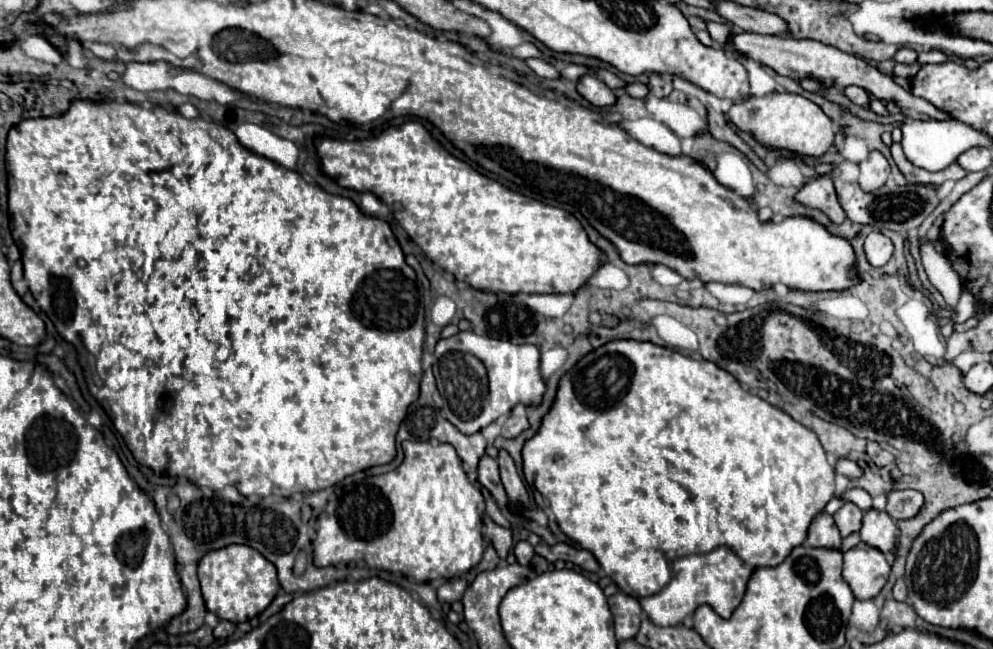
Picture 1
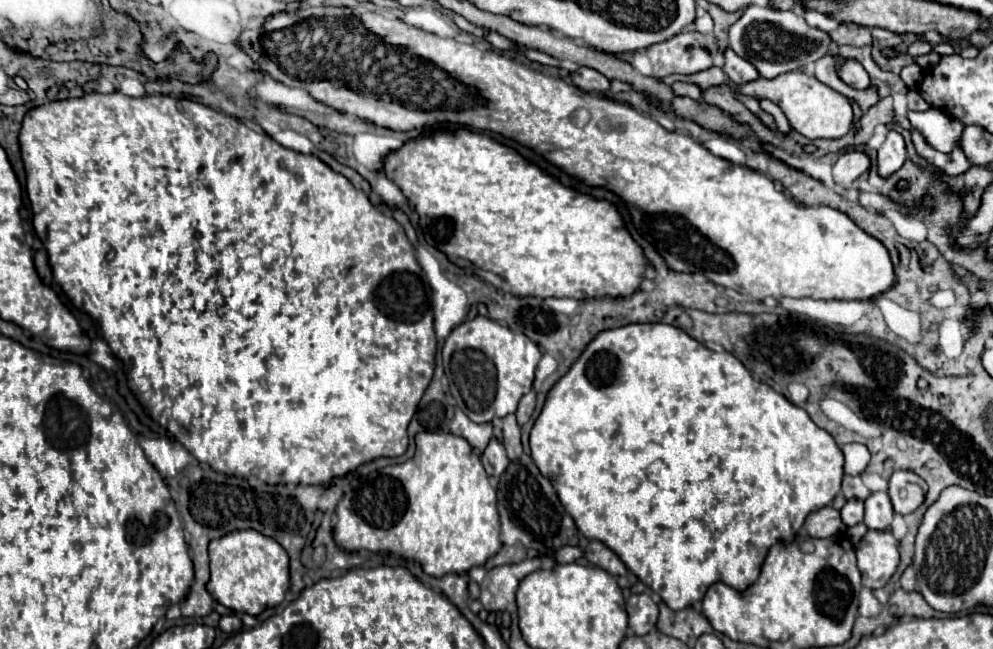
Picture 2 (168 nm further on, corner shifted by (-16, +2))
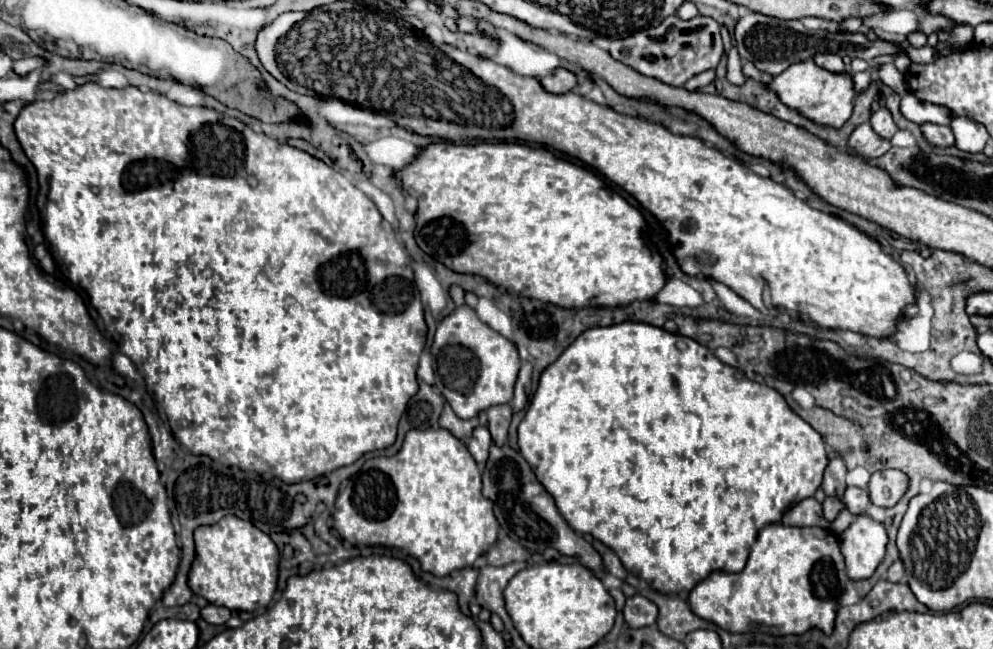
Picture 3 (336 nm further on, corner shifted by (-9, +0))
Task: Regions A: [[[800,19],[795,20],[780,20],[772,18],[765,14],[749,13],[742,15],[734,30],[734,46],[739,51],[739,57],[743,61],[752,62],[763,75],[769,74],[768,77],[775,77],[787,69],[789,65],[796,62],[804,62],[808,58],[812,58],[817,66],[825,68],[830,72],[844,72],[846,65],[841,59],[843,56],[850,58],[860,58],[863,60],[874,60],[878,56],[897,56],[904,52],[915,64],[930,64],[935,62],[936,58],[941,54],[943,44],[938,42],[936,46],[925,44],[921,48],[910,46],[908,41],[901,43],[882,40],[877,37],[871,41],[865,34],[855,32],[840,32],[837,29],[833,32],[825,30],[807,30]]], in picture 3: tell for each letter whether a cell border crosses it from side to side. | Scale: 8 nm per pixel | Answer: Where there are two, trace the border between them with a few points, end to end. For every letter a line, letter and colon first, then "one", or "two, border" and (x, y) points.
A: two, border (841, 57), (837, 53), (818, 52), (813, 58)

